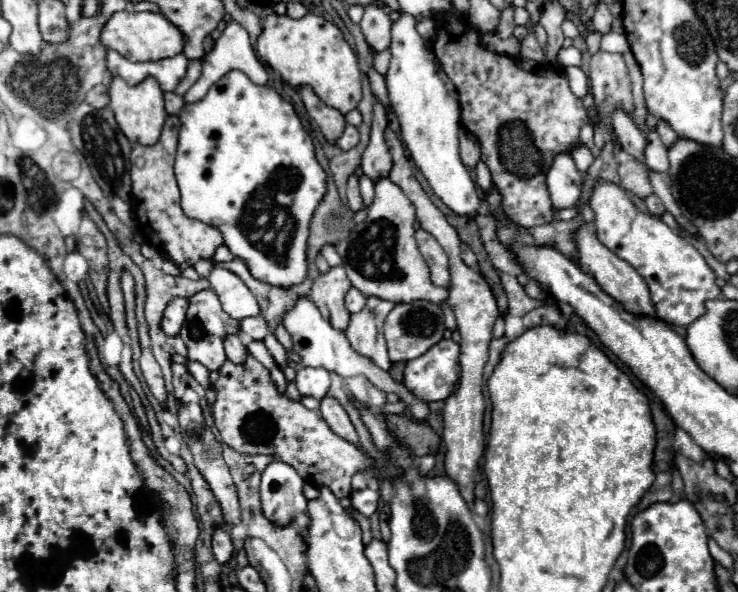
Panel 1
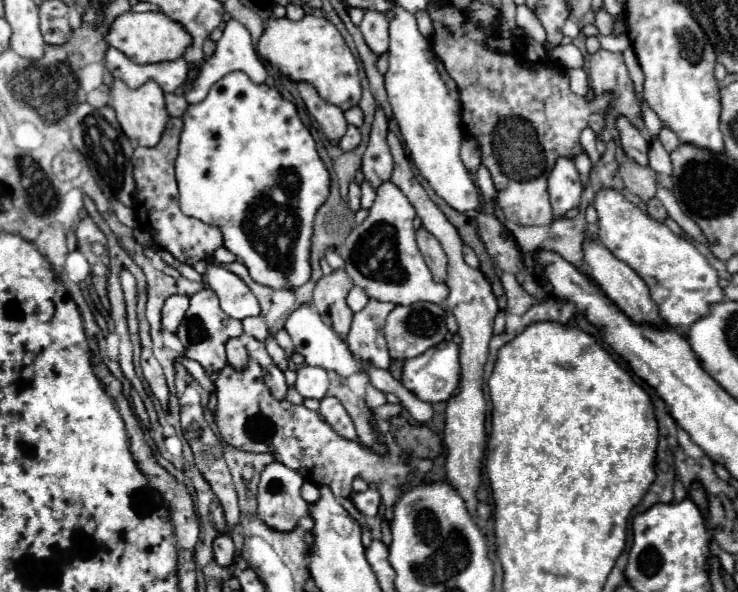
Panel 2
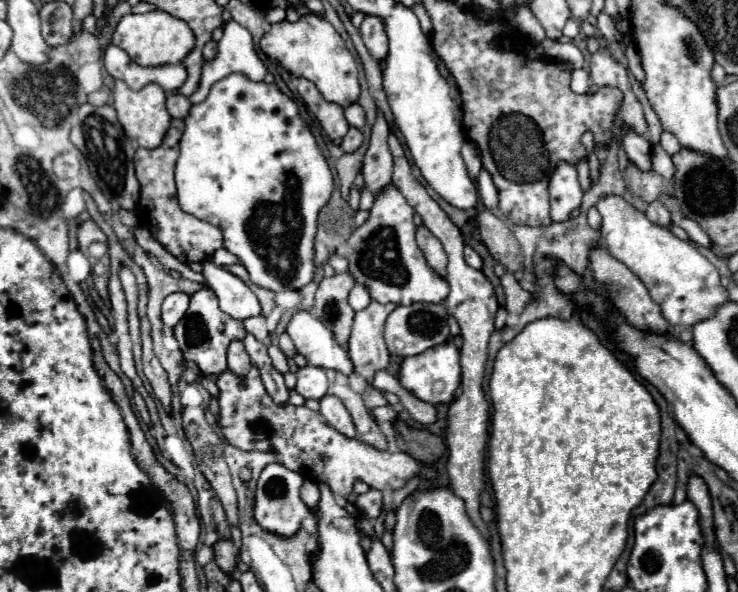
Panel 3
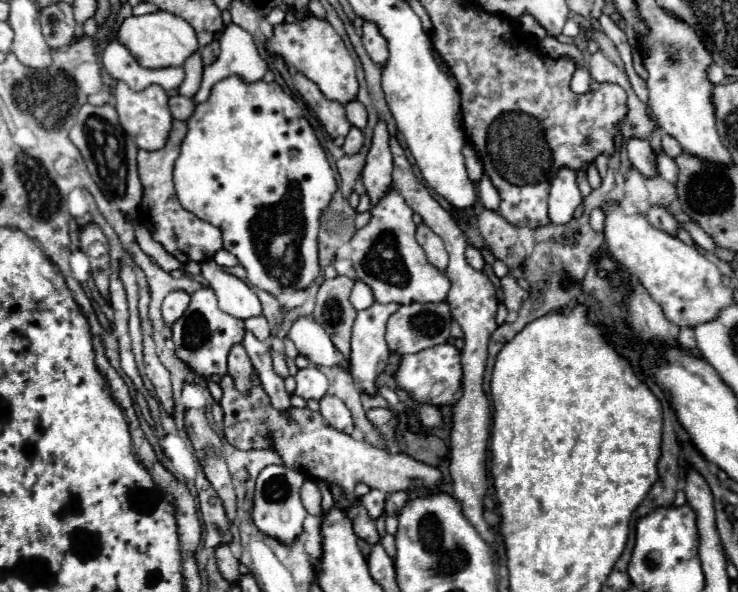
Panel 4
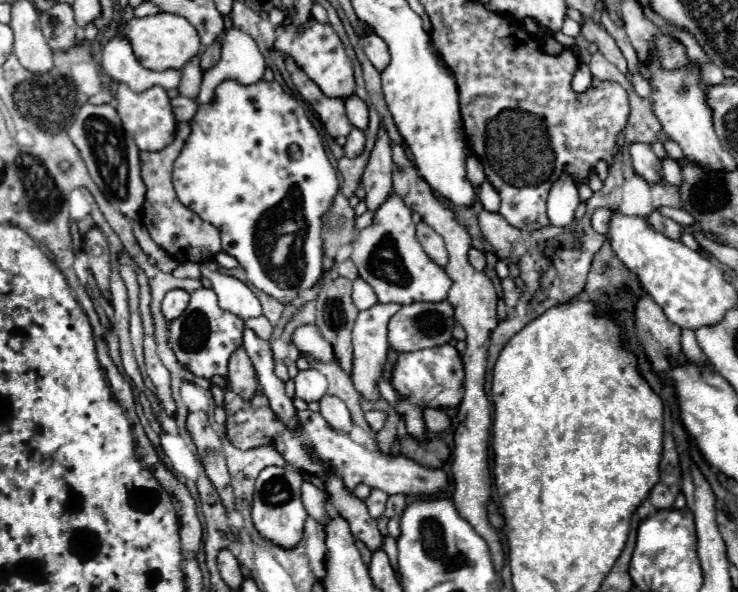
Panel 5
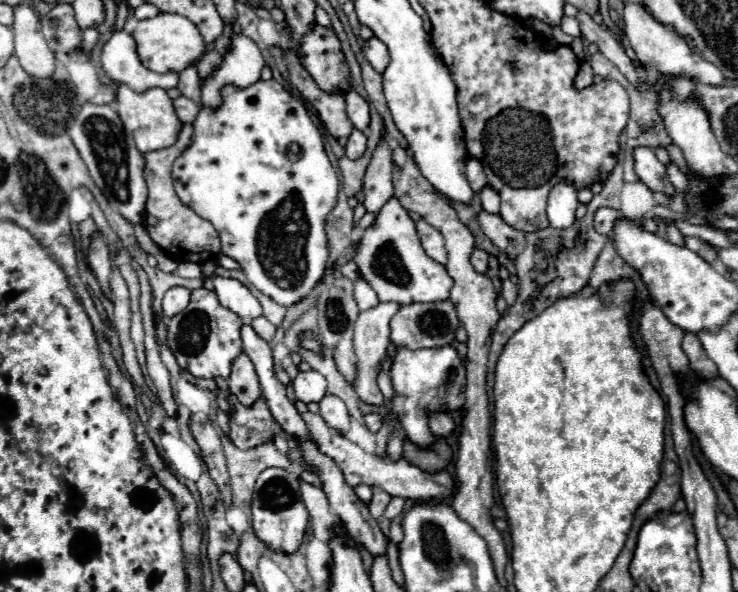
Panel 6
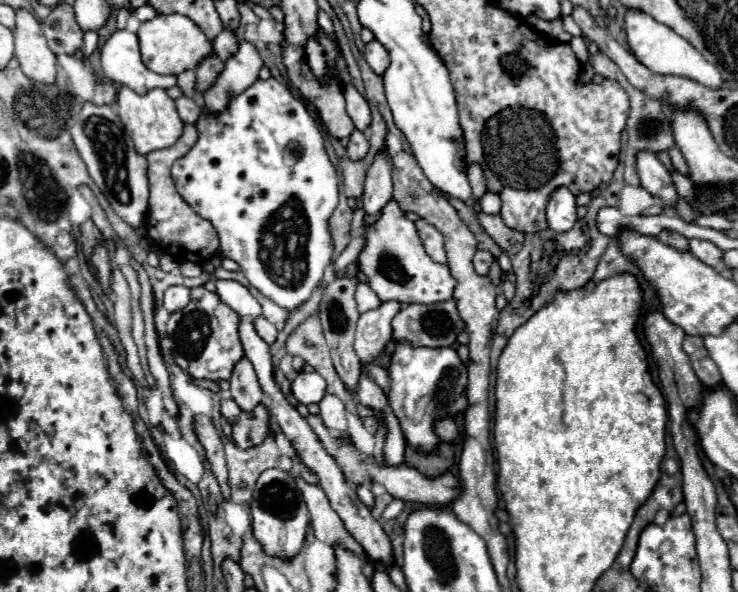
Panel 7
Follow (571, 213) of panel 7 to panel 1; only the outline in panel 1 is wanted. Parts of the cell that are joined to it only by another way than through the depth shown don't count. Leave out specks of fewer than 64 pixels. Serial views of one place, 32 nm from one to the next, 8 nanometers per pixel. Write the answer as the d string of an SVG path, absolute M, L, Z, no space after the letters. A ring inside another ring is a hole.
M558 154L548 172L548 192L554 210L578 206L582 192L582 176L570 154Z

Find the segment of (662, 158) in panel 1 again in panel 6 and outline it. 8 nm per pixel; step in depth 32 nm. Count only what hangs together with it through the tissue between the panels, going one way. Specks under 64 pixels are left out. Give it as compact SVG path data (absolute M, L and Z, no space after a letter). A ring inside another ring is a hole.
M668 164L666 166L666 172L668 172L668 178L670 178L670 182L674 184L674 188L680 192L680 194L684 194L684 188L688 188L688 178L676 168L676 164Z

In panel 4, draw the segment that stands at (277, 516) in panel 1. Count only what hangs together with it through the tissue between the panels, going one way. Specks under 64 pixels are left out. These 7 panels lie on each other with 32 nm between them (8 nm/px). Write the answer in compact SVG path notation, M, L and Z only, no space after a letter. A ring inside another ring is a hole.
M268 466L260 472L260 476L256 480L252 518L262 534L266 534L274 540L280 540L282 544L296 542L296 538L302 534L302 522L308 514L300 500L302 482L304 482L304 476L286 466Z

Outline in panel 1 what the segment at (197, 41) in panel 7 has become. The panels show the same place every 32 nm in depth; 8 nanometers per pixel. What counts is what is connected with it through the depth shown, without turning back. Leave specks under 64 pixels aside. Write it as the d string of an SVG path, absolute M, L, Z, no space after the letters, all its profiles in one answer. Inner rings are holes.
M124 10L112 16L112 20L104 26L100 34L106 48L112 48L126 56L132 62L150 62L150 60L164 60L180 54L184 50L184 34L176 28L164 14L154 12L134 12Z

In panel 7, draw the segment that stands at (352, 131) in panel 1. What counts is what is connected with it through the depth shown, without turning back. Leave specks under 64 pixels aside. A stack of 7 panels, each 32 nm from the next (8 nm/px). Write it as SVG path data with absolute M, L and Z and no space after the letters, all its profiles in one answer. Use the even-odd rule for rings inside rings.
M354 130L350 136L350 144L346 146L350 160L362 160L368 154L368 140L360 130Z

